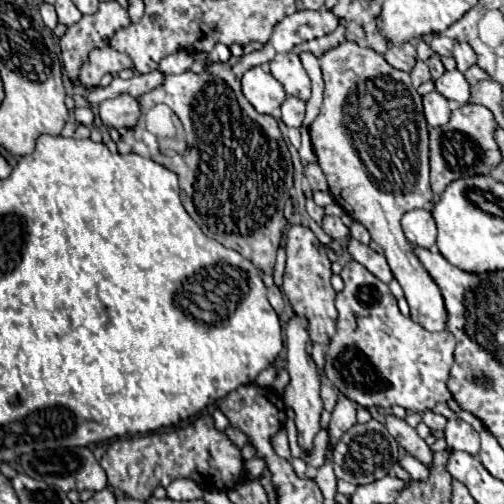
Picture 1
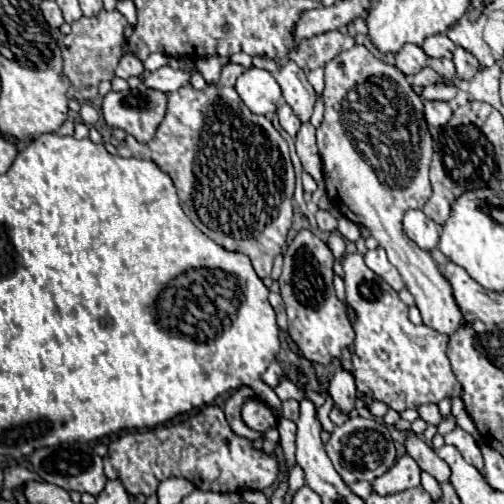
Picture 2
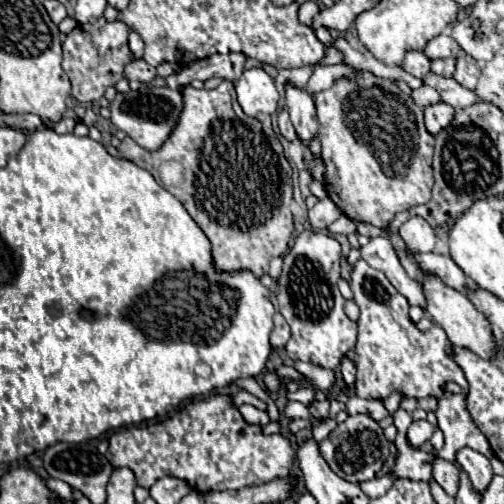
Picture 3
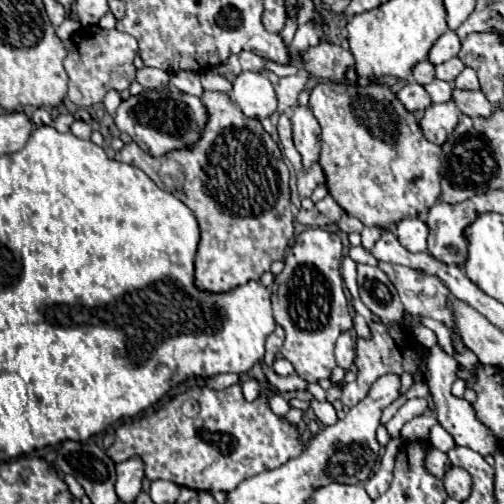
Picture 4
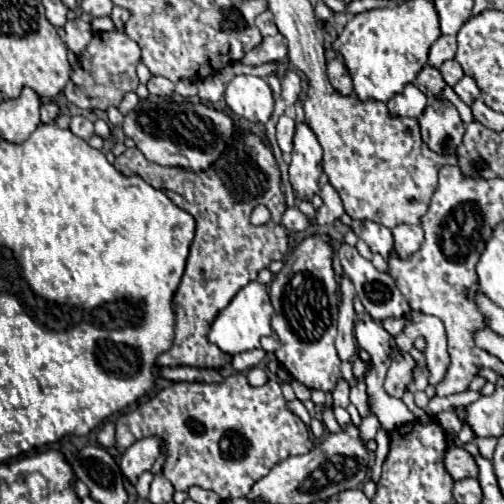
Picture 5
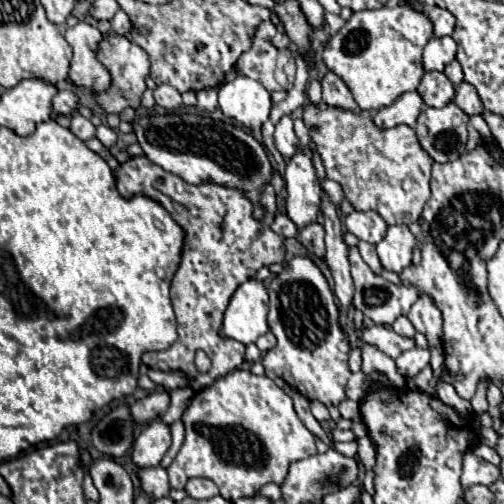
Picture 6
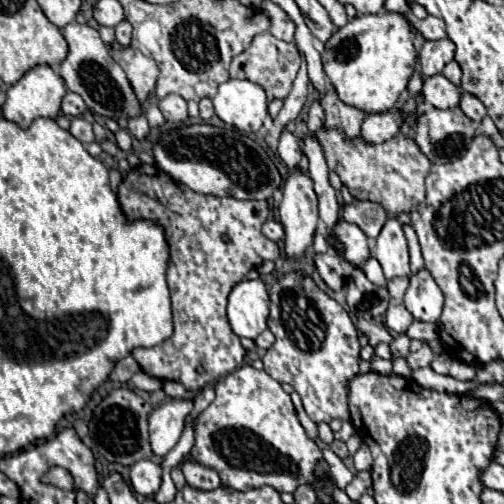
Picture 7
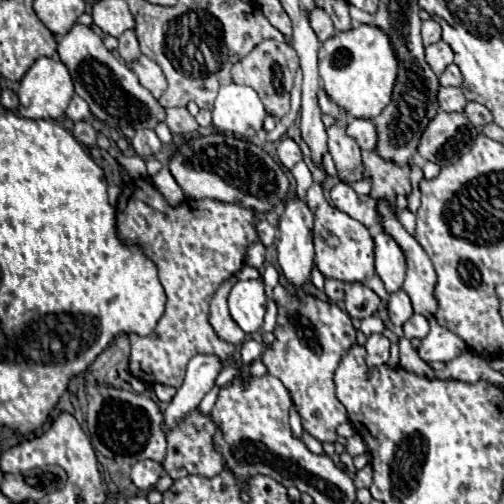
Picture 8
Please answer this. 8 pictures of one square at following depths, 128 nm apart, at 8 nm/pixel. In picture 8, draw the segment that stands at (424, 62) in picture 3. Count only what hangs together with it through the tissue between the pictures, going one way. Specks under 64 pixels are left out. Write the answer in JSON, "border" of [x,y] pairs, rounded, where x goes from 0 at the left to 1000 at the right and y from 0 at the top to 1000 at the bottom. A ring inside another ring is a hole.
{"border":[[[873,171],[869,175],[869,206],[881,222],[921,222],[925,210],[925,190],[917,187],[913,175],[897,175],[897,171]]]}

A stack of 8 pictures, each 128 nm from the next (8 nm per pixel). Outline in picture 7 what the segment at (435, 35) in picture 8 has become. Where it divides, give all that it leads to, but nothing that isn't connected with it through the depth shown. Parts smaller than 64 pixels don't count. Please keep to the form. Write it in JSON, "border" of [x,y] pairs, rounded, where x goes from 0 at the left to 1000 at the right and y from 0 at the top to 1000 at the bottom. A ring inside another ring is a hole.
{"border":[[[845,32],[841,40],[825,40],[821,52],[845,79],[877,79],[877,75],[885,75],[881,44],[873,36],[865,36],[865,32]]]}

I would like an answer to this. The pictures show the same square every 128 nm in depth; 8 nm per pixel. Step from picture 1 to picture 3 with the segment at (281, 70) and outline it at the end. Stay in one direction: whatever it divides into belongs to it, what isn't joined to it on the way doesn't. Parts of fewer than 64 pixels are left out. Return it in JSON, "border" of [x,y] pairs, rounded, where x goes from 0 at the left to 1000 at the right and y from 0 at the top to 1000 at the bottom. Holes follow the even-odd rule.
{"border":[[[567,167],[567,214],[575,222],[575,238],[587,254],[599,286],[615,286],[619,270],[631,262],[627,210],[623,194],[607,175],[591,175],[583,167]]]}

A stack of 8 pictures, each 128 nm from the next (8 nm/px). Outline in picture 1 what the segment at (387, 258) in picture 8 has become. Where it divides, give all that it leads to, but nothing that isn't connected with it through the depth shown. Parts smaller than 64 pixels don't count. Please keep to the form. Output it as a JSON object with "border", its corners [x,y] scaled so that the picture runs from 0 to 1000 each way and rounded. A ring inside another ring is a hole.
{"border":[[[829,413],[829,417],[806,421],[798,429],[798,456],[802,456],[802,468],[825,488],[853,492],[865,484],[865,444],[849,417]]]}

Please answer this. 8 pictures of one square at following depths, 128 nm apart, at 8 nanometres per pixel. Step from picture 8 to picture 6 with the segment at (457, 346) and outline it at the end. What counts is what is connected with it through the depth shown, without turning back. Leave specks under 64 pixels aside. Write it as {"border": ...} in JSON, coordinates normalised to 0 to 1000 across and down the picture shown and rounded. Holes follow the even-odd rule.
{"border":[[[817,690],[810,698],[798,698],[786,710],[786,730],[790,742],[798,742],[802,750],[821,750],[841,726],[849,726],[853,718],[853,694],[837,694],[837,690]]]}

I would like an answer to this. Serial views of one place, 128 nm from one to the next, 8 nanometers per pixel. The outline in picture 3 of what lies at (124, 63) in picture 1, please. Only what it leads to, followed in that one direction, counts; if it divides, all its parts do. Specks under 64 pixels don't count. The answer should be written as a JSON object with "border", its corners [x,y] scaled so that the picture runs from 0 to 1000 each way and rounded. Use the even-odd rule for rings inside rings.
{"border":[[[266,115],[258,127],[250,127],[246,135],[246,151],[250,159],[274,159],[274,163],[302,163],[310,155],[310,135],[298,131],[286,119]]]}

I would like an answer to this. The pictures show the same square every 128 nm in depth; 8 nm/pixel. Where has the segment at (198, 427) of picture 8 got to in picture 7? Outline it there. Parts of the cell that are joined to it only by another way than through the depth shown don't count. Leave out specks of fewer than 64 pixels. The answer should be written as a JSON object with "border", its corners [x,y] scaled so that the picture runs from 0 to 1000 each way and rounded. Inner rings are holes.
{"border":[[[369,917],[361,925],[361,937],[365,937],[365,948],[369,948],[369,960],[389,968],[389,972],[421,972],[421,968],[433,968],[437,964],[437,948],[425,933],[413,933],[389,917]]]}

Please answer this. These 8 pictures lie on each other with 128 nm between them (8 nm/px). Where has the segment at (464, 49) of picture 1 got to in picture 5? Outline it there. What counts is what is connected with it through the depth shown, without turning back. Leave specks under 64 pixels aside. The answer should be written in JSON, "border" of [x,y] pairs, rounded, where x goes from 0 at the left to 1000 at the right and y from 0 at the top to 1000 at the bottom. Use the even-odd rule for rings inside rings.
{"border":[[[921,151],[921,155],[901,171],[901,183],[905,183],[925,206],[937,206],[944,194],[952,194],[948,167],[944,167],[944,159],[937,159],[933,151]]]}

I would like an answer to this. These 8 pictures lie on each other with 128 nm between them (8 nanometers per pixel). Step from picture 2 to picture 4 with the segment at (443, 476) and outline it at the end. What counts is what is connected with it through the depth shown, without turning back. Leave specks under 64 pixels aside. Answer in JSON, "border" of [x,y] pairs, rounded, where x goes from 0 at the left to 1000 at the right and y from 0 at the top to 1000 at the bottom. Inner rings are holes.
{"border":[[[893,925],[889,937],[881,940],[877,948],[881,956],[881,968],[889,976],[893,988],[905,988],[905,992],[925,992],[933,972],[937,972],[937,952],[929,944],[929,937],[921,929],[909,929],[909,925]]]}

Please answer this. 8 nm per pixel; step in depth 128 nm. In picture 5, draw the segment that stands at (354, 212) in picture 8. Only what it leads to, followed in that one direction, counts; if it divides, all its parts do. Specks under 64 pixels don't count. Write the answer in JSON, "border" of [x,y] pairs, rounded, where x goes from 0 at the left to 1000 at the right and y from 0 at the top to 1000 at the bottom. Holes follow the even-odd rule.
{"border":[[[702,437],[698,440],[698,456],[706,460],[710,472],[718,472],[738,500],[750,500],[758,512],[778,512],[782,500],[778,500],[778,460],[766,452],[766,448],[754,448],[746,440],[734,440],[734,437]]]}

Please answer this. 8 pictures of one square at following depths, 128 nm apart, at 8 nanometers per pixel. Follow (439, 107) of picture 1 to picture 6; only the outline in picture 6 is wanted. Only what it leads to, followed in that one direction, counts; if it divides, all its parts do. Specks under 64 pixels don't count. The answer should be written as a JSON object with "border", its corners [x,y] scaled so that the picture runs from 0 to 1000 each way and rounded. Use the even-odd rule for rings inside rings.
{"border":[[[889,202],[881,214],[845,214],[829,230],[825,270],[865,321],[897,321],[925,298],[929,230]]]}

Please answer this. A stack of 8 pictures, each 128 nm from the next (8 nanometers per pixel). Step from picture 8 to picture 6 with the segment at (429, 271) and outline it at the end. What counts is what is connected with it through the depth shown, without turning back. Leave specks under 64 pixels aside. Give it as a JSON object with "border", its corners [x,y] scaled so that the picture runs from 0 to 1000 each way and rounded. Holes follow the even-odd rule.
{"border":[[[833,587],[817,603],[817,611],[810,619],[810,635],[825,651],[825,659],[837,659],[845,667],[853,690],[877,687],[873,683],[873,667],[877,667],[877,623],[857,603],[857,595],[849,587]]]}

